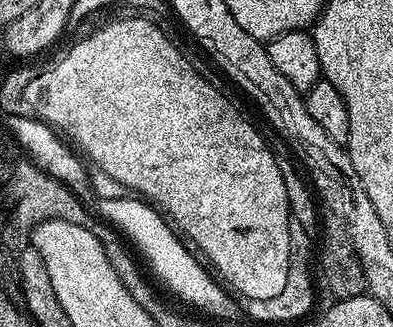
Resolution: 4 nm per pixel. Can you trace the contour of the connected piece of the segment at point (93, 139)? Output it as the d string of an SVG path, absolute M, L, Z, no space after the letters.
M117 18L115 22L101 26L88 37L78 38L75 46L55 66L50 66L47 70L42 71L39 69L35 73L32 84L28 84L26 105L39 119L65 135L91 163L94 161L112 181L127 186L130 189L126 189L127 191L137 192L143 199L153 203L163 215L169 216L173 225L187 239L190 237L198 245L197 253L210 266L212 264L218 269L217 277L235 295L243 294L243 299L252 302L272 300L276 296L280 296L278 290L282 289L282 282L288 281L290 244L286 240L286 190L282 190L282 178L278 178L278 166L274 166L274 158L270 158L271 143L266 143L262 139L261 132L174 47L173 40L158 26L161 25L149 18Z

